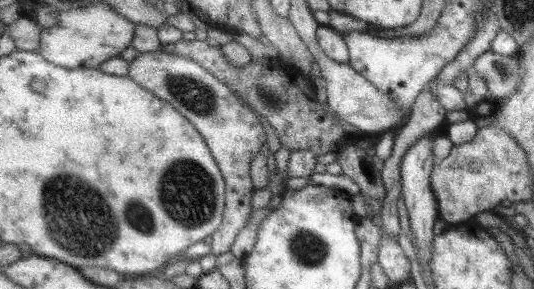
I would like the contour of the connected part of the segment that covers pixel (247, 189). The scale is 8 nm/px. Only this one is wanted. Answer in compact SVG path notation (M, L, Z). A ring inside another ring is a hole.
M160 51L138 53L128 64L128 78L158 99L169 103L186 117L202 136L206 147L225 181L225 206L218 229L210 236L210 254L226 253L238 232L246 225L250 213L250 195L254 191L248 168L253 157L260 153L266 136L256 116L248 106L234 96L229 87L190 59Z

